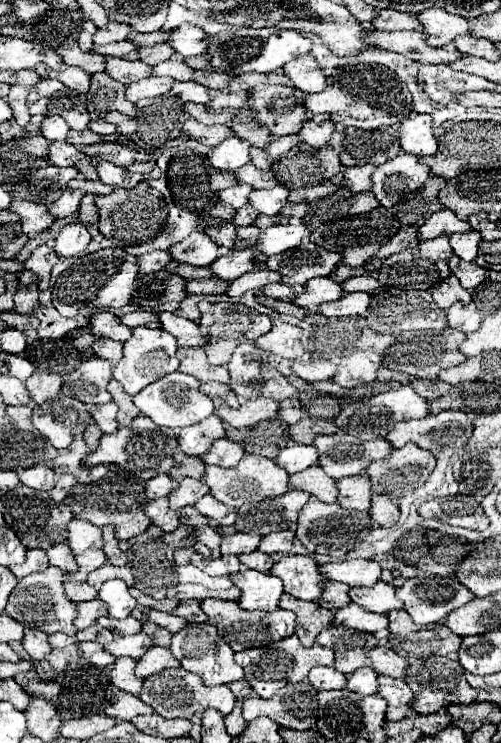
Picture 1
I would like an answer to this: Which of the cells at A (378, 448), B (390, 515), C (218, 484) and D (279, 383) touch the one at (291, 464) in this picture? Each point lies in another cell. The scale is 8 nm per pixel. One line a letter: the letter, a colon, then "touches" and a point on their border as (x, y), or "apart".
A: touches (317, 452)
B: apart
C: touches (282, 467)
D: apart

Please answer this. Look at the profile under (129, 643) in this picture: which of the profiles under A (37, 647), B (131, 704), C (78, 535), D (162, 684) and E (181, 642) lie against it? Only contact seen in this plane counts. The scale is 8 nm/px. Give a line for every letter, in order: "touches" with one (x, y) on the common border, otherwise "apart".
A: apart
B: apart
C: apart
D: apart
E: apart

